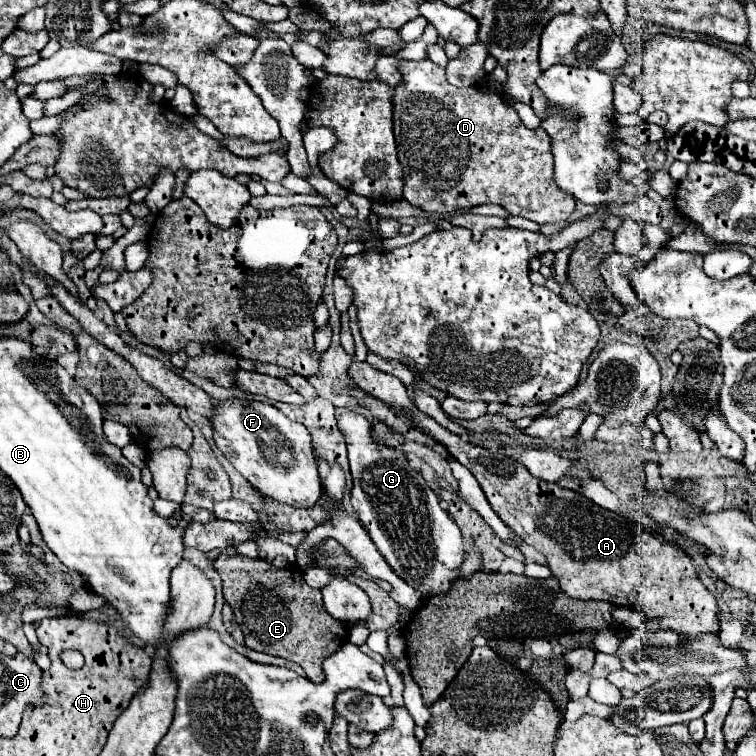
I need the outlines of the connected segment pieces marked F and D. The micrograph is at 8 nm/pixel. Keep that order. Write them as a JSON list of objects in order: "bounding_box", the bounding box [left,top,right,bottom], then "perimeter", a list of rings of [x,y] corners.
[{"bounding_box":[211,398,321,508],"perimeter":[[[225,398],[215,404],[217,412],[213,412],[211,420],[213,440],[235,470],[261,494],[295,508],[311,508],[321,496],[321,478],[317,474],[309,430],[265,402]]]},{"bounding_box":[393,60,575,224],"perimeter":[[[399,60],[399,72],[403,76],[403,80],[395,86],[393,92],[393,132],[395,132],[395,140],[397,140],[397,152],[399,152],[399,162],[403,166],[403,176],[405,176],[405,188],[403,188],[403,198],[421,208],[423,212],[439,212],[439,214],[449,214],[455,210],[463,210],[463,208],[473,208],[473,206],[481,206],[481,204],[499,204],[505,210],[509,210],[513,216],[523,216],[529,218],[537,224],[547,224],[547,222],[561,222],[567,220],[575,208],[575,198],[569,196],[567,192],[559,190],[557,184],[553,182],[553,154],[551,154],[551,140],[549,136],[541,130],[541,128],[527,128],[517,110],[511,104],[505,104],[501,94],[497,92],[489,92],[485,86],[469,86],[469,88],[457,88],[453,84],[447,82],[445,76],[445,68],[431,62],[431,60]]]}]

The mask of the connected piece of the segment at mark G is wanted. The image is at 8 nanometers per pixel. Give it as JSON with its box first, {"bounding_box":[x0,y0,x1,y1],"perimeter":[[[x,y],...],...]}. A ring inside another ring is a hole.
{"bounding_box":[337,410,465,596],"perimeter":[[[345,410],[337,426],[347,440],[353,490],[351,504],[361,524],[387,560],[387,564],[425,596],[443,594],[457,580],[457,566],[465,558],[463,536],[455,520],[441,508],[437,494],[425,484],[421,472],[409,466],[405,454],[373,438],[365,416]]]}

